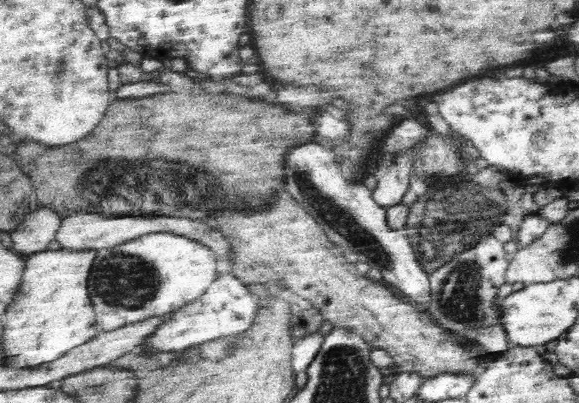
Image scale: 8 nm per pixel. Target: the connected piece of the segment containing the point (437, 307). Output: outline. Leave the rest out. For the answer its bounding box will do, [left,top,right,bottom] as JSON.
[427,233,515,358]

